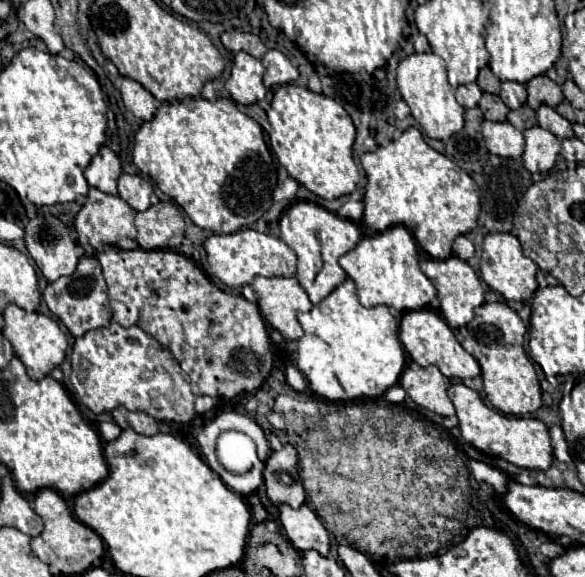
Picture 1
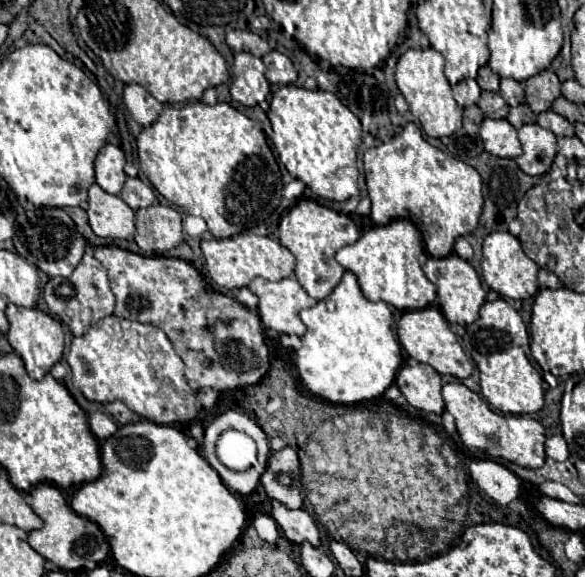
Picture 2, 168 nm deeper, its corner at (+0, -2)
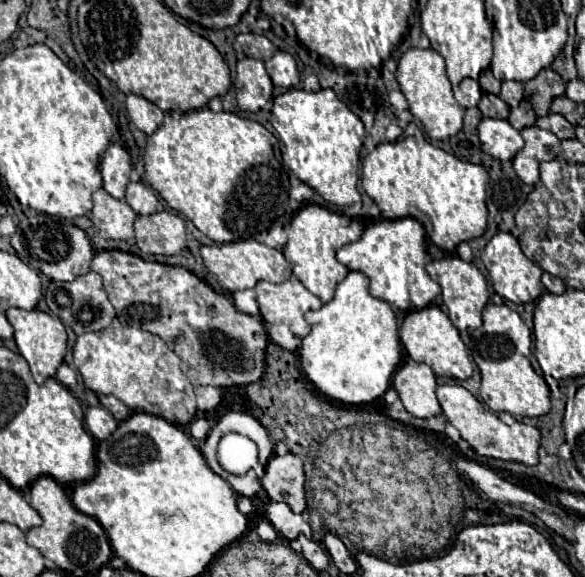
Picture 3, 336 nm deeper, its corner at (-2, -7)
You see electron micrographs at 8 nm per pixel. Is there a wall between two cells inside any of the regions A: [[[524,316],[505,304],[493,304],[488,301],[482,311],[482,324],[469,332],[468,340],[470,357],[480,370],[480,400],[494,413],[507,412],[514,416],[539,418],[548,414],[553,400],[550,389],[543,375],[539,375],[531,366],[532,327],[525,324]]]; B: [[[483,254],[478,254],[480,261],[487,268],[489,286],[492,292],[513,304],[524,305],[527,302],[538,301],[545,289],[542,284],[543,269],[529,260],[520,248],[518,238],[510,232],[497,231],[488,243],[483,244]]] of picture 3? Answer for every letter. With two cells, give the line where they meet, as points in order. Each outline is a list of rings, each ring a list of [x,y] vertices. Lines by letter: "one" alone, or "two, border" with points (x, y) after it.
A: one
B: one

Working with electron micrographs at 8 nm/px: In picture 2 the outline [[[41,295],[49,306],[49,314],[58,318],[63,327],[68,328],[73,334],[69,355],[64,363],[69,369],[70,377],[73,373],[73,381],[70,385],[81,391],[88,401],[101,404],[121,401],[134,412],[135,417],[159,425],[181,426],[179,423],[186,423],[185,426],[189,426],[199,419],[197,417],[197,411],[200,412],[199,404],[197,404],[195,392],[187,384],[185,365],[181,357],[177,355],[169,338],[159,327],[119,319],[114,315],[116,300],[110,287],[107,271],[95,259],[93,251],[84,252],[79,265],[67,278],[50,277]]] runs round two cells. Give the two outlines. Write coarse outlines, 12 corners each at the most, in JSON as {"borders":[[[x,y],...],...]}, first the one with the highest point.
{"borders":[[[84,252],[41,291],[73,336],[114,314],[105,267]],[[112,314],[64,360],[88,401],[135,417],[199,419],[185,365],[159,327]]]}

